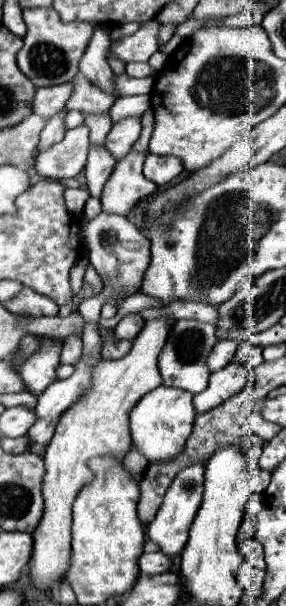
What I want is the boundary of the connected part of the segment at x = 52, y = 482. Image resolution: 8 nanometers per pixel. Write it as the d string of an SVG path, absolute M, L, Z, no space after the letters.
M172 318L148 320L144 330L132 340L132 350L118 360L100 360L100 366L92 370L92 390L60 418L56 424L54 438L50 440L44 462L46 474L42 484L44 494L44 516L36 528L38 536L34 540L34 554L30 560L30 578L38 590L50 590L54 582L60 582L68 570L70 560L70 526L72 526L72 502L80 488L92 480L88 460L100 454L112 454L124 458L130 450L130 426L128 414L136 402L150 390L162 384L158 370L158 356L172 328Z

